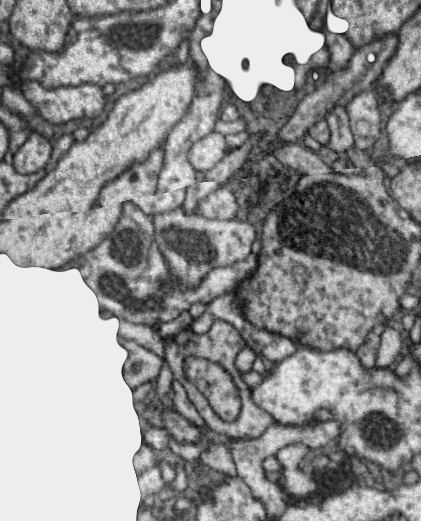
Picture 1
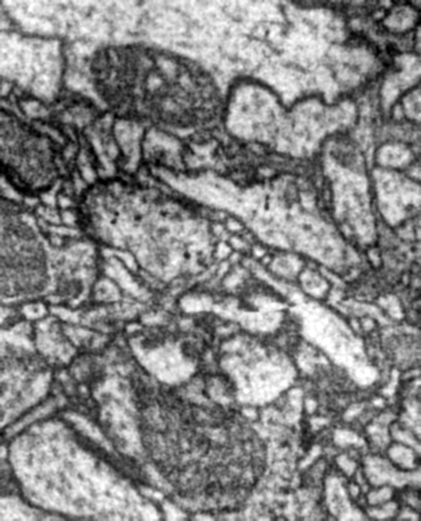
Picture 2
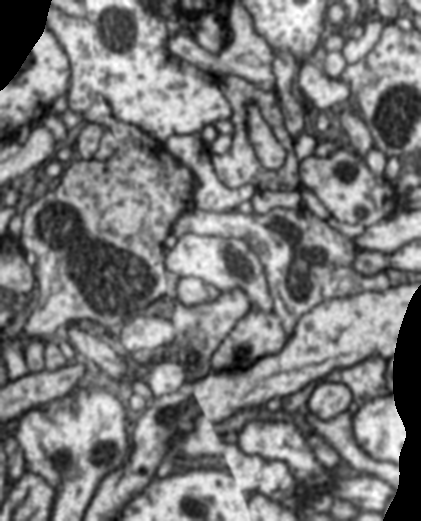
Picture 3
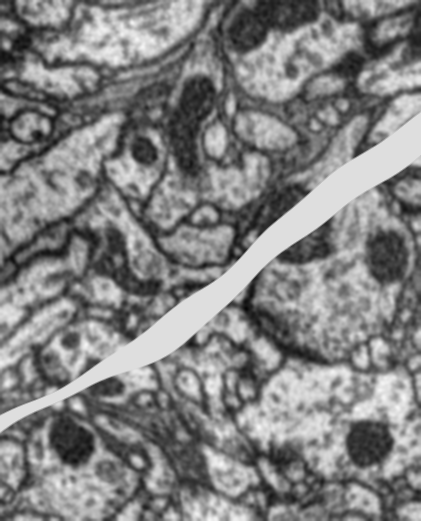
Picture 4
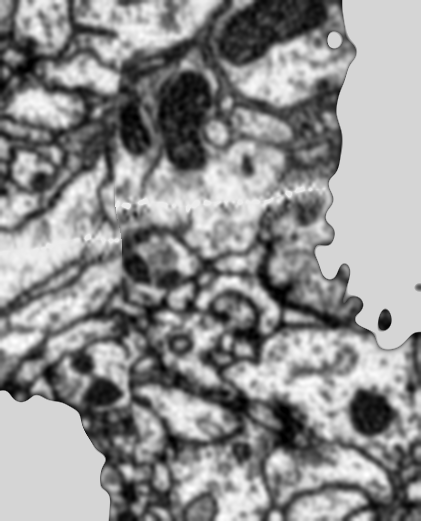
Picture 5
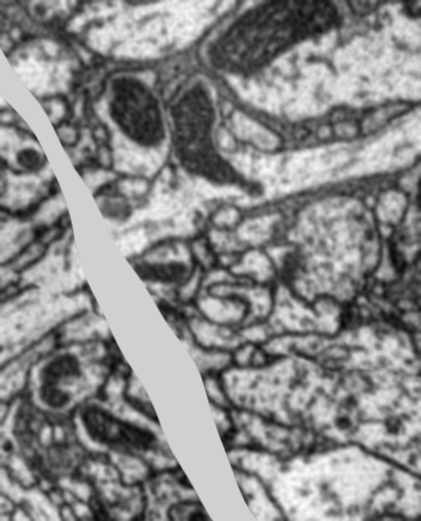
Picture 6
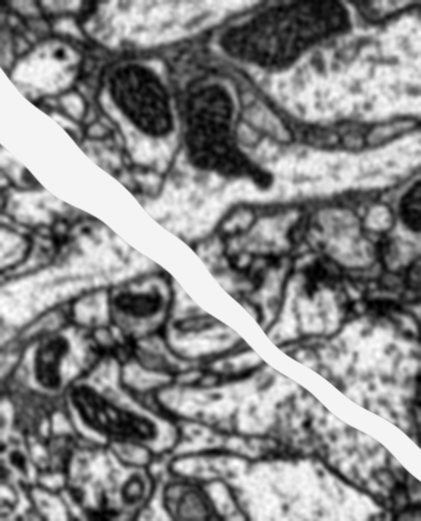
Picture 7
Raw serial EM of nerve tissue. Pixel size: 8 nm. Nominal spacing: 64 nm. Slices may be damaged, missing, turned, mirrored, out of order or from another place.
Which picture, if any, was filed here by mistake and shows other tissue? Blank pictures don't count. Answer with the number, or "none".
2

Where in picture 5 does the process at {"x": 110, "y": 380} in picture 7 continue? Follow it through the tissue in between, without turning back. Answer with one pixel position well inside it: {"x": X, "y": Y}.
{"x": 189, "y": 418}

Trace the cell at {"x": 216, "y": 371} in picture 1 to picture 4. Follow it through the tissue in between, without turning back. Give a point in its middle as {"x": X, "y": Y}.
{"x": 188, "y": 384}

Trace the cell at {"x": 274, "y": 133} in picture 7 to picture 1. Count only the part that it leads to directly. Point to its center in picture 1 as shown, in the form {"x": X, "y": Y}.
{"x": 296, "y": 156}

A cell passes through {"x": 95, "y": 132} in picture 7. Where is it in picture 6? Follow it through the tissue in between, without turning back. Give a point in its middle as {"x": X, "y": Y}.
{"x": 68, "y": 134}

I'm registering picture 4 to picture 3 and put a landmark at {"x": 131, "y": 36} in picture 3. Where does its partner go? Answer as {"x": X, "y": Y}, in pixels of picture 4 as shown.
{"x": 354, "y": 446}

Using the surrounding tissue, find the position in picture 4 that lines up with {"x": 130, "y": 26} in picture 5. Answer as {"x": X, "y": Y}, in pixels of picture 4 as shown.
{"x": 136, "y": 30}

